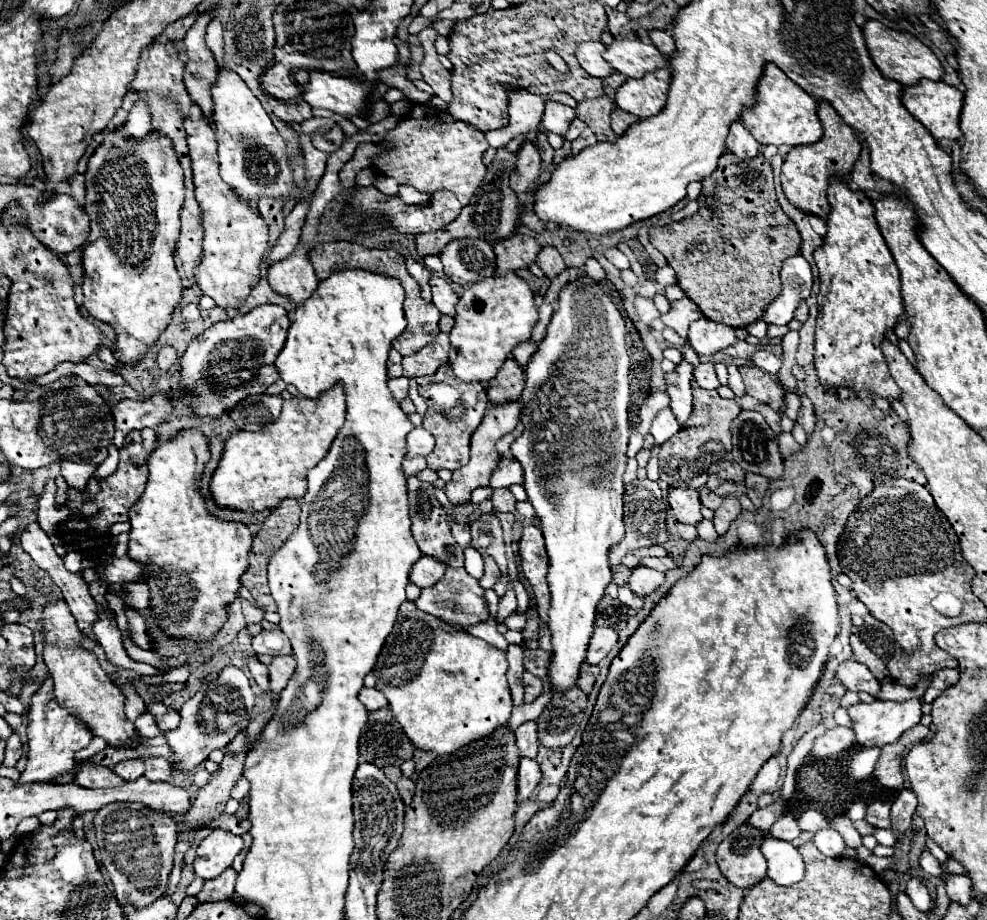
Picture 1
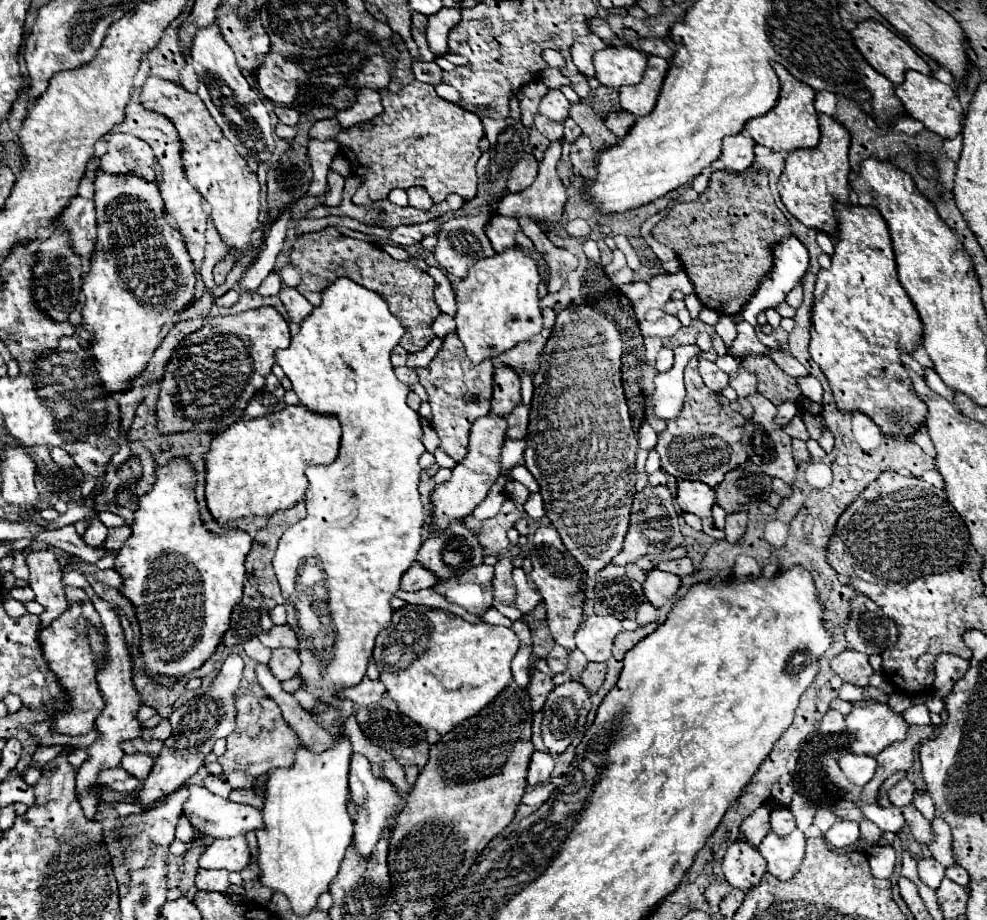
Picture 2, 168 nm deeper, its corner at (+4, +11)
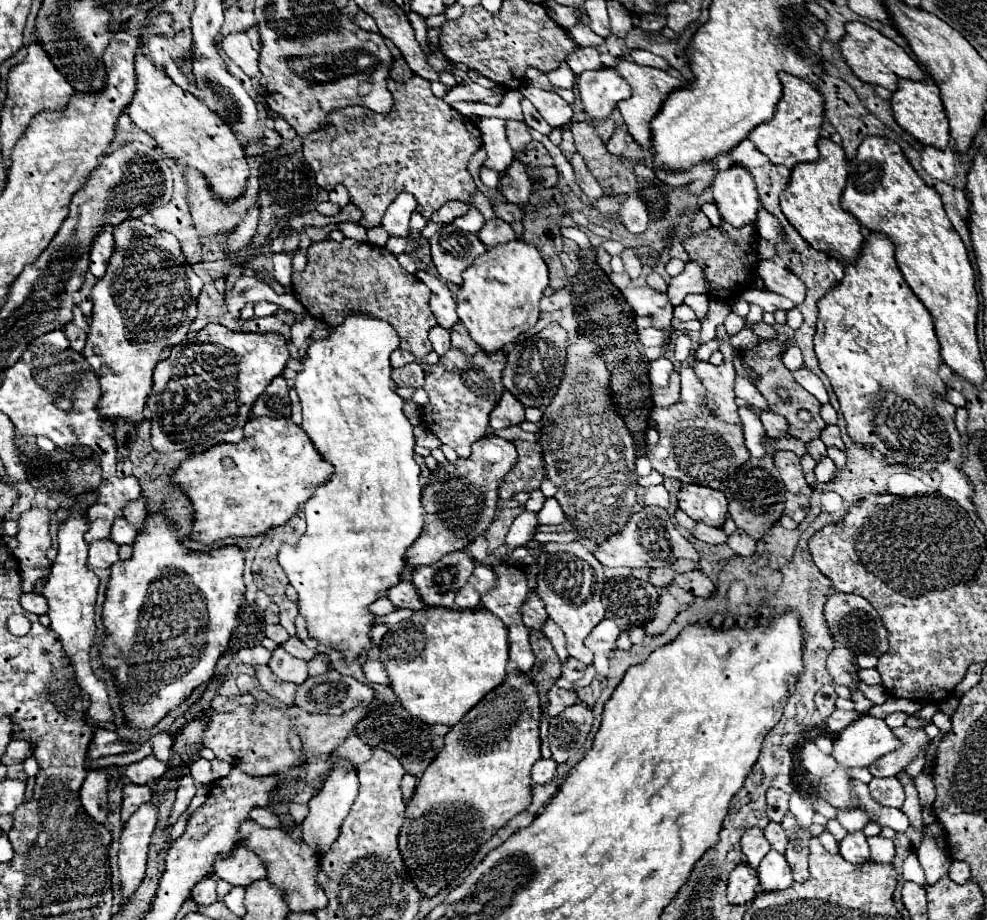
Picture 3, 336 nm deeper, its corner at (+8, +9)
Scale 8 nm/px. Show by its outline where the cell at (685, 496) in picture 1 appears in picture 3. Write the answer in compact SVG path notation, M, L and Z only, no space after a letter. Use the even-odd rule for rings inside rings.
M684 484L678 492L678 506L692 520L708 526L722 526L726 520L726 496L708 486Z

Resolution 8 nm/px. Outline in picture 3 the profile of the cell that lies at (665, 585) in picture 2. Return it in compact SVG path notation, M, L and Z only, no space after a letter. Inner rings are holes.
M664 586L664 590L660 590L660 604L656 608L656 616L650 624L646 624L646 634L654 636L660 634L668 628L668 624L674 620L674 616L684 610L690 602L692 602L692 594L688 594L686 590L680 590L680 586Z

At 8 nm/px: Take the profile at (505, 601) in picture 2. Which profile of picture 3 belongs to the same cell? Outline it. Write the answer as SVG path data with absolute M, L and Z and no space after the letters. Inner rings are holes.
M528 592L526 596L526 602L524 606L520 608L520 616L522 616L522 622L526 624L526 628L534 628L534 630L540 630L544 620L546 620L546 610L544 610L544 602L536 596L536 592Z

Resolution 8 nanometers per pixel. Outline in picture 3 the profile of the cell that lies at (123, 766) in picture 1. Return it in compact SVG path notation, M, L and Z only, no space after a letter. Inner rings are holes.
M154 754L124 766L124 776L134 784L148 784L148 782L160 778L164 772L166 772L166 764L160 762Z

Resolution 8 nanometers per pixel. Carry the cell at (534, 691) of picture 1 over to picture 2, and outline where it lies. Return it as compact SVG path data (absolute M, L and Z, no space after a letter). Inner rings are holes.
M534 670L532 682L530 682L530 688L528 688L530 698L532 698L532 708L534 708L534 712L540 712L540 710L544 708L544 702L546 702L548 694L550 694L554 688L556 688L556 686L554 686L554 682L552 682L550 676L542 674L540 670Z

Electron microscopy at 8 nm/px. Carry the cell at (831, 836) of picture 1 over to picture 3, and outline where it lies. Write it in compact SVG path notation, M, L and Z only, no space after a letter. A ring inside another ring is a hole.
M850 832L846 838L838 844L842 858L854 864L864 864L870 860L870 850L866 844L866 836L862 832Z

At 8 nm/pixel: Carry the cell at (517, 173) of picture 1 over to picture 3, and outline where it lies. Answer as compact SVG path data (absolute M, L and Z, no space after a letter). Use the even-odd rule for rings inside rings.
M512 160L508 170L500 178L500 192L512 204L526 204L532 192L532 180L526 166L520 160Z

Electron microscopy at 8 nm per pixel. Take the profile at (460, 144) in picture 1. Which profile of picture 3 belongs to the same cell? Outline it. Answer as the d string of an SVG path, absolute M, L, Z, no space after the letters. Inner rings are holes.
M414 76L404 84L396 84L390 80L388 88L394 98L394 106L390 112L376 114L360 106L337 110L329 115L329 119L332 119L329 128L322 128L303 139L303 156L312 166L318 186L322 186L324 190L332 190L336 184L344 184L350 192L350 200L364 214L360 220L364 228L378 226L388 204L400 192L410 192L416 196L418 210L424 218L430 218L432 212L448 200L470 204L472 194L476 192L476 184L468 172L468 160L482 146L482 134L476 124L456 112L452 106L448 106L442 98L434 96L430 90L430 82L420 76Z

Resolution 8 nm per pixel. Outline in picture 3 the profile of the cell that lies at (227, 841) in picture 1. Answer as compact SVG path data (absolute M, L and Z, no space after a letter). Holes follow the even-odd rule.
M236 846L236 850L226 856L218 856L216 866L212 868L216 878L222 878L232 886L248 886L260 878L266 878L266 866L262 860L242 846Z

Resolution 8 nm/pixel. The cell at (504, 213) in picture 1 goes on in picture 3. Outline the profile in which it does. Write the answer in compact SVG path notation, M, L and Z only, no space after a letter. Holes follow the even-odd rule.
M506 120L506 138L514 152L522 152L524 146L532 140L532 136L528 134L528 126L518 120Z

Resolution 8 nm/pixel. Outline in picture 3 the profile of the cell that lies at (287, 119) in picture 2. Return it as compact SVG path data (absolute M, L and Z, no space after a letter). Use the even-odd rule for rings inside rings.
M276 118L274 120L274 130L284 138L284 140L294 140L296 132L292 130L292 126L288 126L288 122L284 122L284 118Z

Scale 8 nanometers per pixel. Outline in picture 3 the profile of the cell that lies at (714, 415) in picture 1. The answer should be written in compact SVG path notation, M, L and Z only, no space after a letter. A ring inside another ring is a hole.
M690 366L680 370L680 380L680 400L662 410L652 410L652 418L658 422L660 440L648 450L648 458L652 468L662 476L676 478L682 484L720 488L722 478L750 458L750 452L744 446L742 426L720 422L720 418L710 414L712 410L708 410L708 404L704 402L704 384Z

